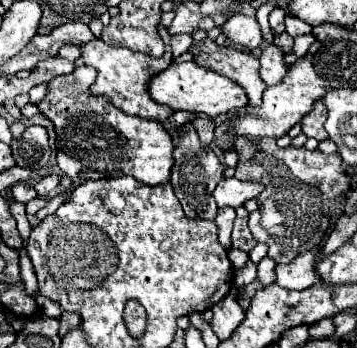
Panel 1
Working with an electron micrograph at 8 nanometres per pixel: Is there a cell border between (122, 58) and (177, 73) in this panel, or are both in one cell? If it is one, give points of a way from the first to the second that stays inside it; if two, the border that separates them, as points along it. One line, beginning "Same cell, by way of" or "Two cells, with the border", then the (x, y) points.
Two cells, with the border (172, 62), (172, 65), (167, 67), (167, 70), (156, 74), (146, 84), (146, 88), (151, 99), (174, 110)

